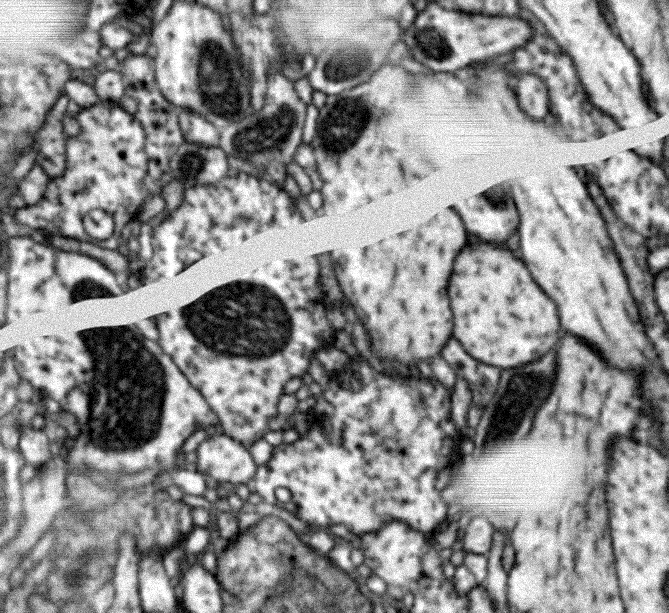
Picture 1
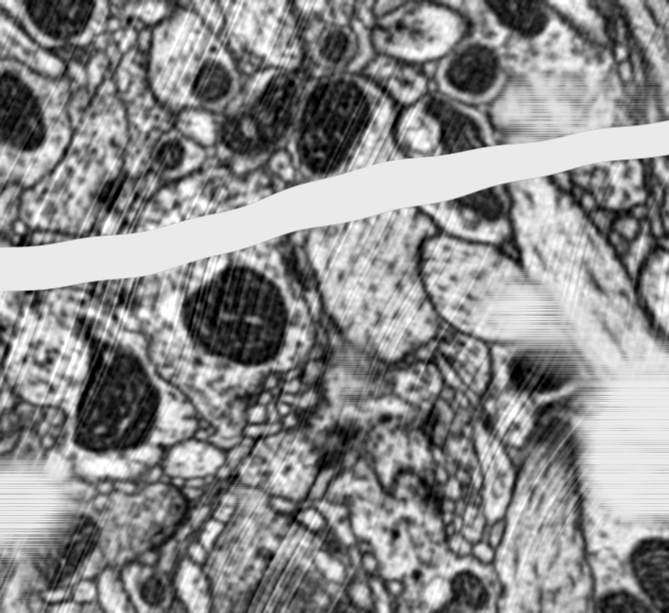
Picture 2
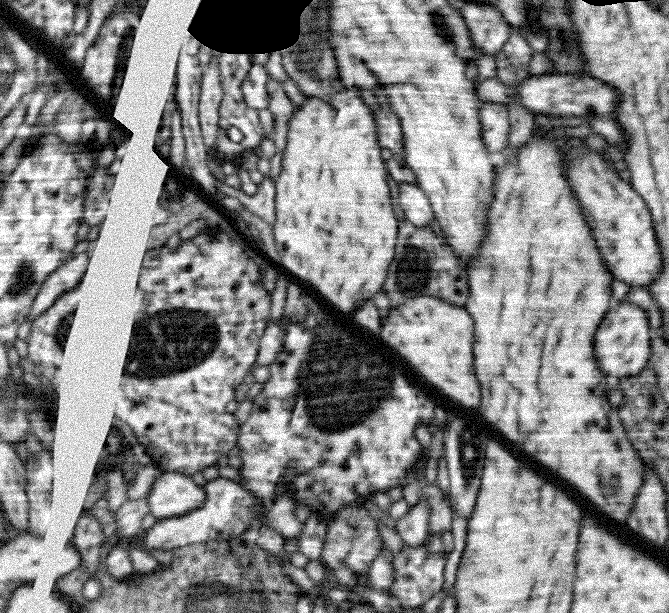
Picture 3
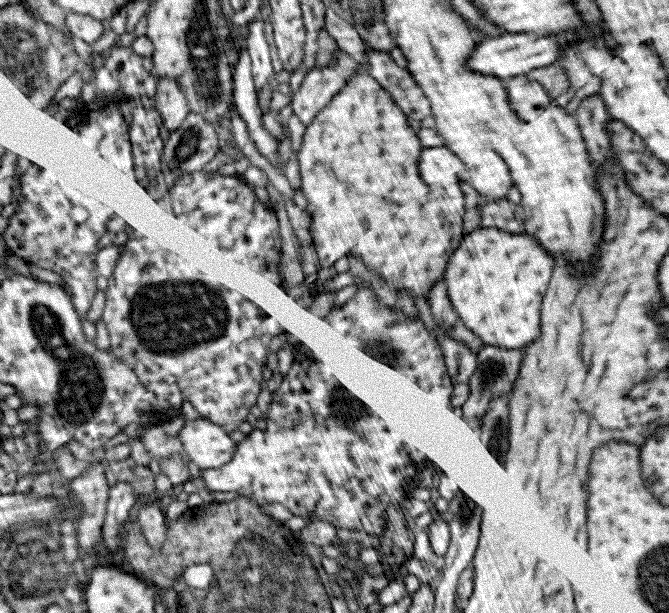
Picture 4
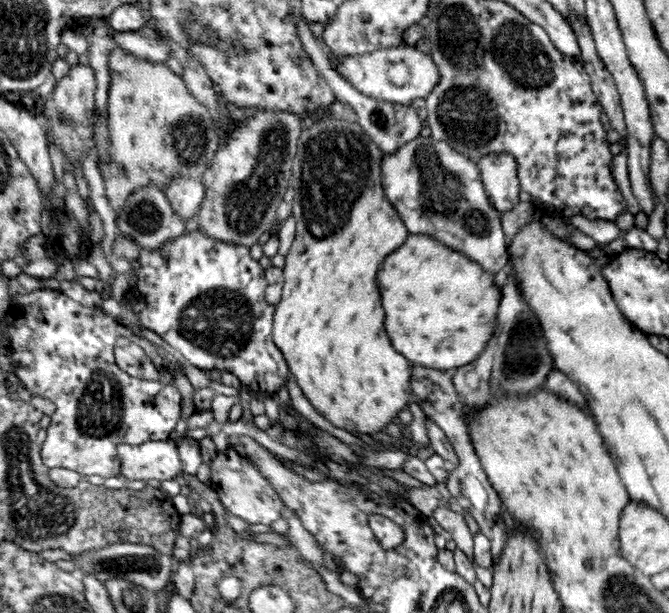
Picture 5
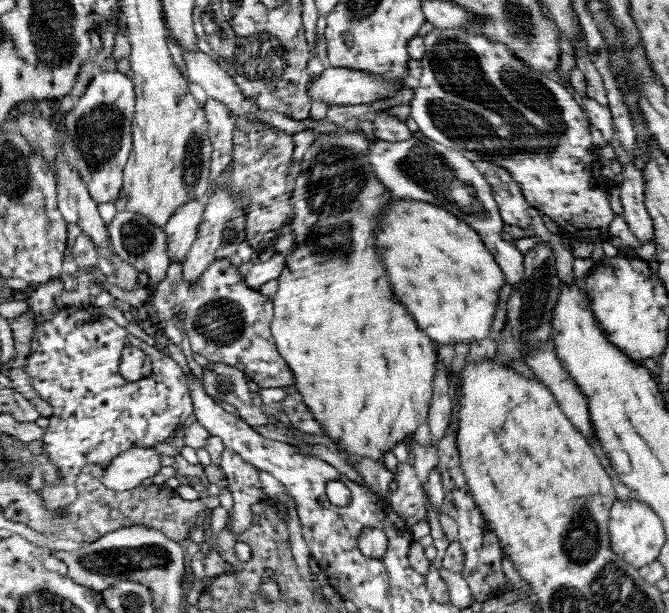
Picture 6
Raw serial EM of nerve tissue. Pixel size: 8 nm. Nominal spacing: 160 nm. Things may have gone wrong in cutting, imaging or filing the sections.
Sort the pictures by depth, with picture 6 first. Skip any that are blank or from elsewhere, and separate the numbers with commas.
6, 5, 2, 1, 4, 3

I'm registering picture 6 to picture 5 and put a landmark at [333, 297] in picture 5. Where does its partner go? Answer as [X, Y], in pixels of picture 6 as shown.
[344, 274]

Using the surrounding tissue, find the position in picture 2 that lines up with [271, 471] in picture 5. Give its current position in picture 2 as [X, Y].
[301, 452]

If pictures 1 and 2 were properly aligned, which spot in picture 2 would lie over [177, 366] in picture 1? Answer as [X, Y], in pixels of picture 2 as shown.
[169, 372]

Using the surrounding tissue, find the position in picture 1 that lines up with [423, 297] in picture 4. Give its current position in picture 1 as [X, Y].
[430, 327]

